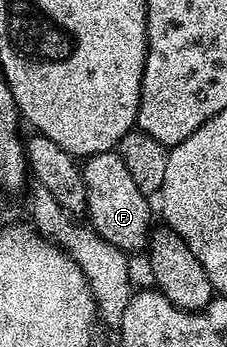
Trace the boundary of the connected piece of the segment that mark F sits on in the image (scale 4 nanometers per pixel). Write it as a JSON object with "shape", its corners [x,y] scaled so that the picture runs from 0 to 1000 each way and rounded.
{"shape":[[[515,435],[427,438],[352,476],[361,519],[388,565],[379,571],[383,634],[414,666],[533,726],[581,732],[599,715],[634,718],[665,677],[656,631],[674,611],[656,602],[661,568],[639,565],[595,536],[595,522],[559,490],[559,476]]]}

